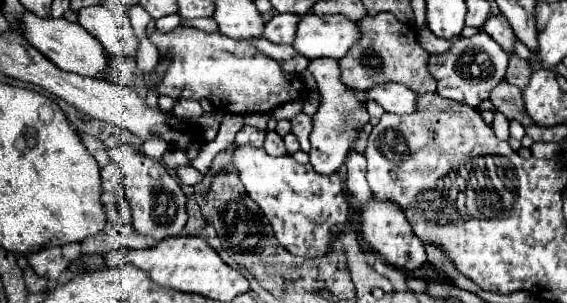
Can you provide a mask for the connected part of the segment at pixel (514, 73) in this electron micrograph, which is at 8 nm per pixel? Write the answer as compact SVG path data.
M517 55L509 57L509 67L507 67L507 75L505 75L507 83L517 85L519 89L525 89L529 85L531 73L533 73L533 67L529 67L529 61L519 59Z

